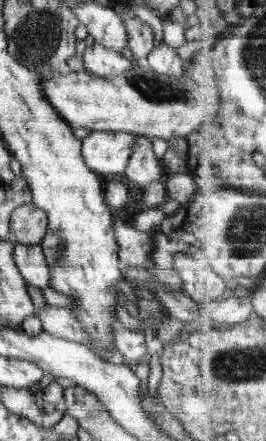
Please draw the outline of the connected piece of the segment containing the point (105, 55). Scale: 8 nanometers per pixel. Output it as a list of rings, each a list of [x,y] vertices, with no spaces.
[[[97,42],[85,49],[83,60],[85,71],[93,73],[95,77],[114,77],[133,68],[131,61],[121,53]]]

